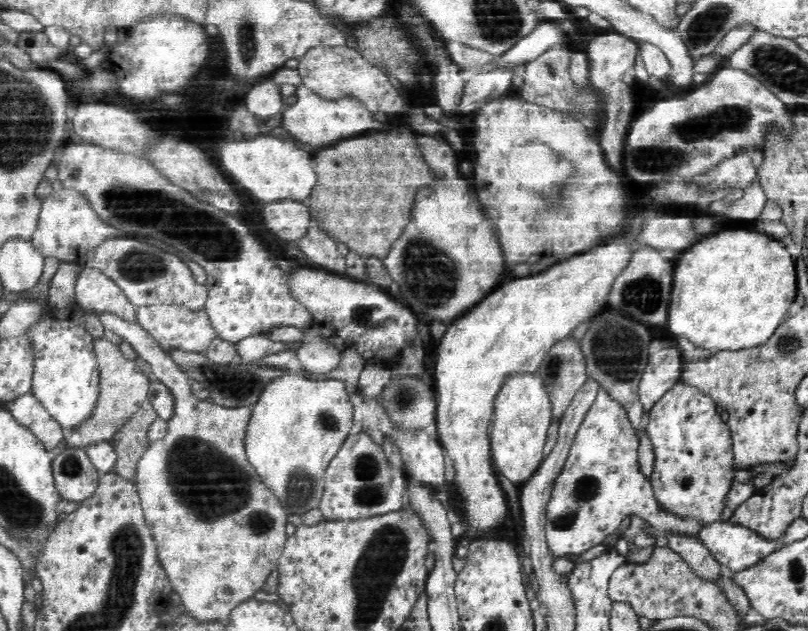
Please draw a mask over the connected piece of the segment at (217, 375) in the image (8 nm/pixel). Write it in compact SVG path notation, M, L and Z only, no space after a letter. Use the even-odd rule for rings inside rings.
M170 349L169 355L178 363L178 366L188 375L190 381L199 381L209 390L208 400L212 403L226 408L238 408L247 406L252 408L257 403L262 389L269 385L272 379L285 375L304 375L304 377L313 377L301 369L300 371L289 371L286 369L275 369L263 366L257 362L241 363L239 366L231 363L225 365L215 364L205 353L190 351L182 352L178 349Z

